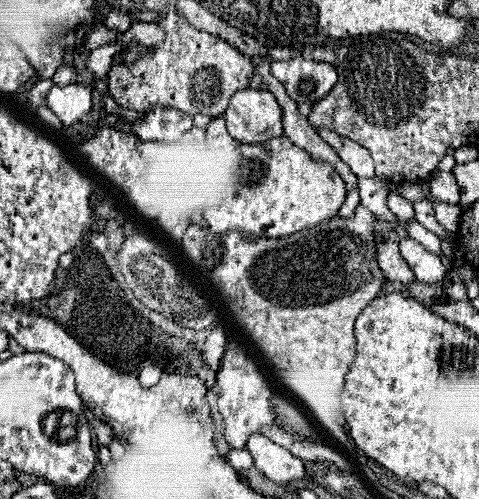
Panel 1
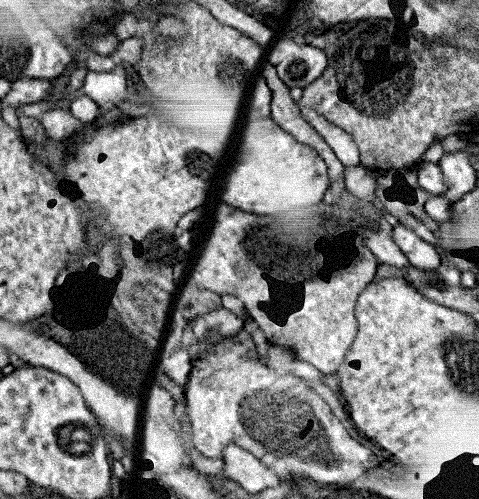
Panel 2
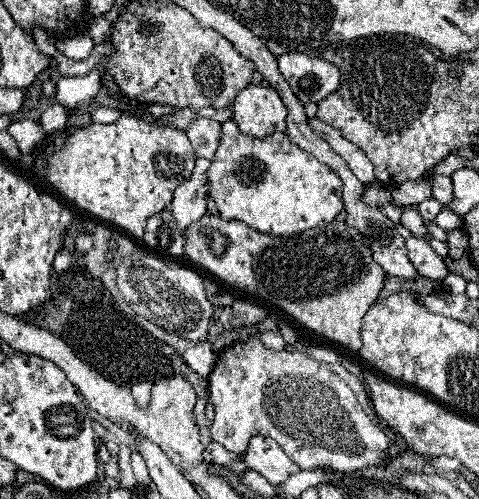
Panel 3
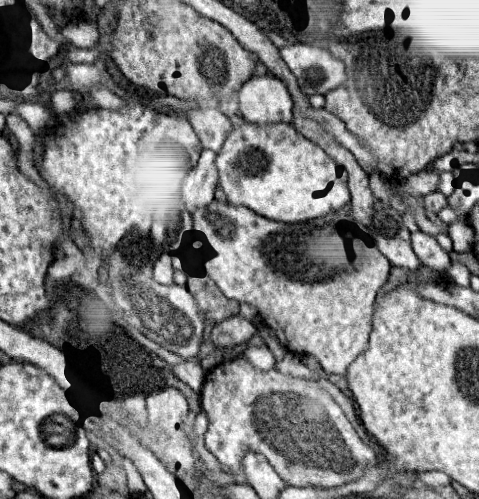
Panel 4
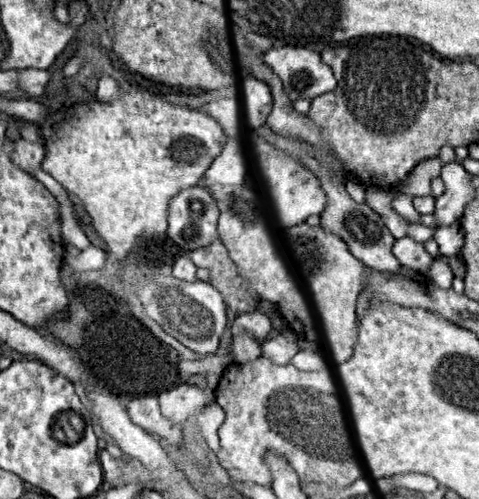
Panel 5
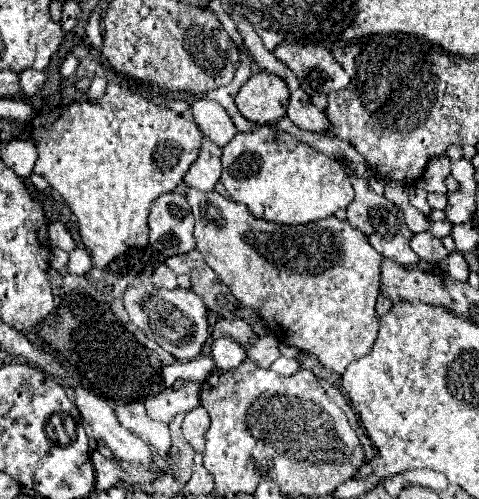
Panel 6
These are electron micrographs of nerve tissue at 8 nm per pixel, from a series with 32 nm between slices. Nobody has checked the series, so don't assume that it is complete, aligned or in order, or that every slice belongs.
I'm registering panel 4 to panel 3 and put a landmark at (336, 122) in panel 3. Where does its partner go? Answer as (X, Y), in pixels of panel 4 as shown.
(341, 113)

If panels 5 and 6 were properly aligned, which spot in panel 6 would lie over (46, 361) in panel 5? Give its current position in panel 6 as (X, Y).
(35, 364)

